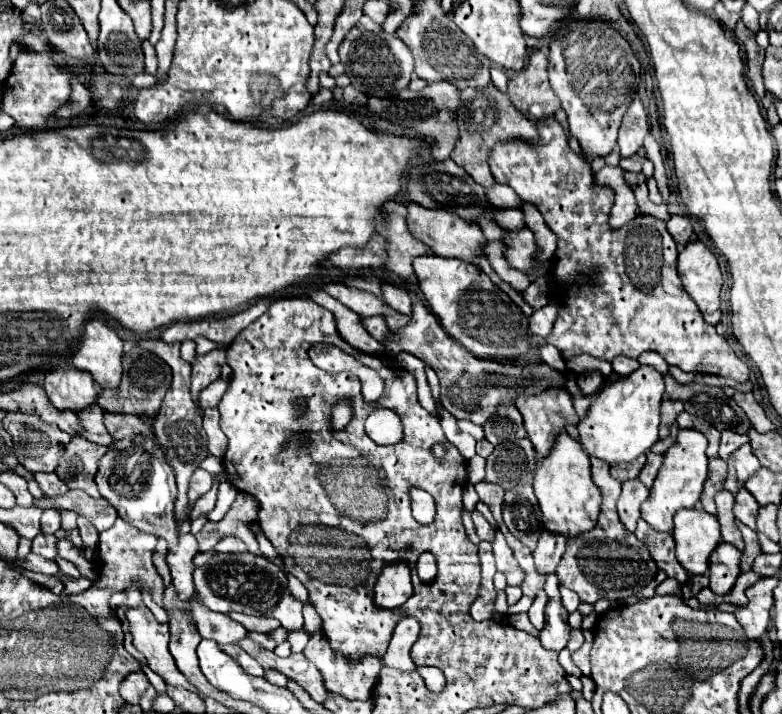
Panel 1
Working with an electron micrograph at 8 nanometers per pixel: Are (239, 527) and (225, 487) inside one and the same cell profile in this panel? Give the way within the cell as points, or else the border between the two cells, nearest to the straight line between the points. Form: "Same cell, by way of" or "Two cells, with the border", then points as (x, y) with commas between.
Two cells, with the border (220, 521), (226, 516), (227, 512), (230, 510), (232, 504), (236, 500), (239, 491)

